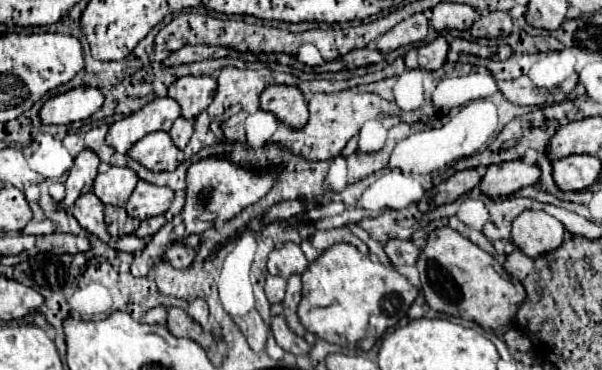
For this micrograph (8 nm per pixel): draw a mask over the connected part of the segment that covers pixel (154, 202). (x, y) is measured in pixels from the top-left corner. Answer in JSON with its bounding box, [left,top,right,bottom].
[127,180,173,220]

